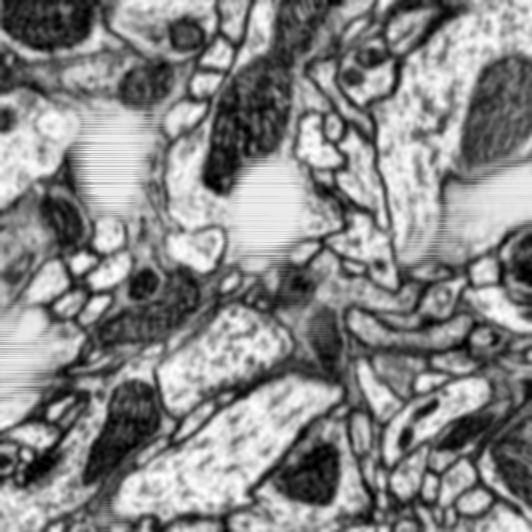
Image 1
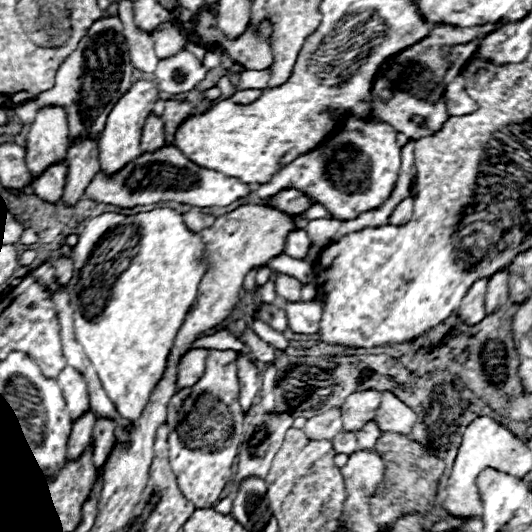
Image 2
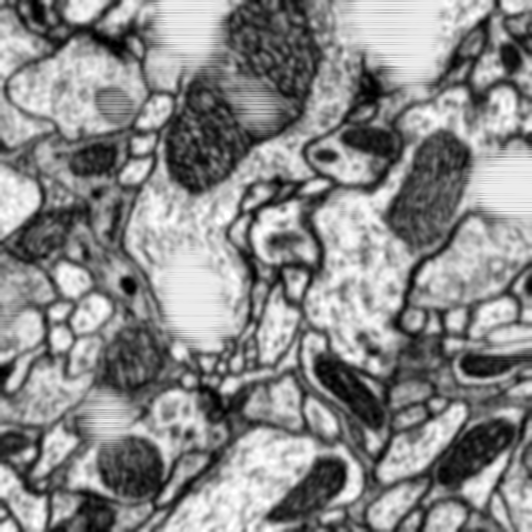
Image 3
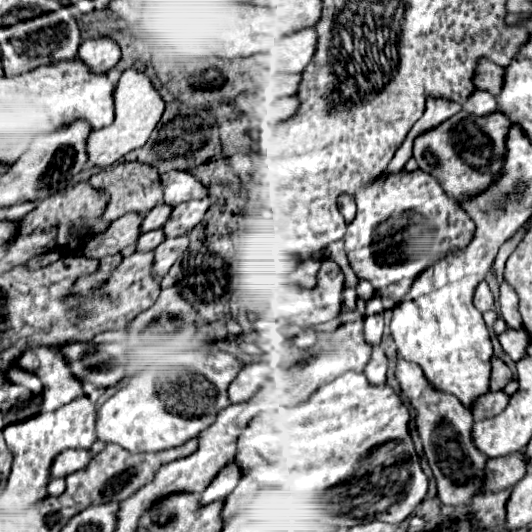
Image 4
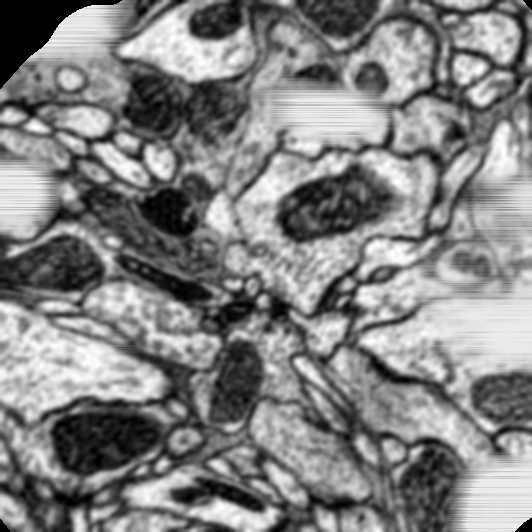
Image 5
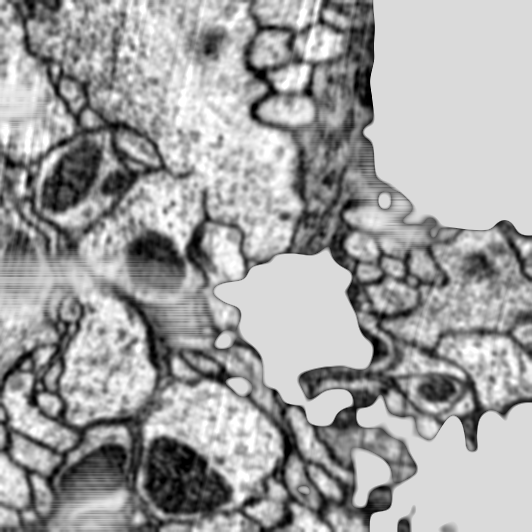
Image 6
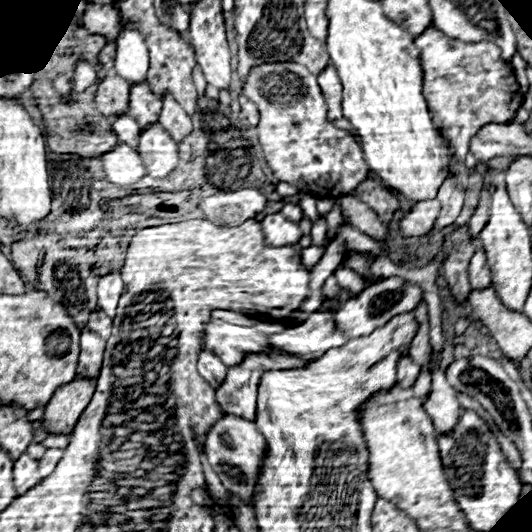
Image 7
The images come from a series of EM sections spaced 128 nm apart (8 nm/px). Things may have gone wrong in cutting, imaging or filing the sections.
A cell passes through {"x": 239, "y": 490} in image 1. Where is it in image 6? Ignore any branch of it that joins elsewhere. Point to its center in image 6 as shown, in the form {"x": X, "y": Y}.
{"x": 212, "y": 450}

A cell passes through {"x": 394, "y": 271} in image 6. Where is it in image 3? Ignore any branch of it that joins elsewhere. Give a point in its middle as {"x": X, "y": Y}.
{"x": 59, "y": 339}

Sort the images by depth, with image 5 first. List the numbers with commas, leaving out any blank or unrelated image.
5, 1, 7, 3, 2, 4, 6

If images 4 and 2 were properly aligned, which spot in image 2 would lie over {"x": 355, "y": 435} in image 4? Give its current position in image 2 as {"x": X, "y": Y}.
{"x": 155, "y": 255}

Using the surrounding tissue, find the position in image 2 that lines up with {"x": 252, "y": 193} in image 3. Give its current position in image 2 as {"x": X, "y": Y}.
{"x": 417, "y": 207}

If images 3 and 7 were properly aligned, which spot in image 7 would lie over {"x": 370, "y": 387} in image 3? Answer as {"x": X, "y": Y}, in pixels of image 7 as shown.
{"x": 438, "y": 295}

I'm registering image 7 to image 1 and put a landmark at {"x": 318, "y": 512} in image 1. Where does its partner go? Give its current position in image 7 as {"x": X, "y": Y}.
{"x": 464, "y": 64}

